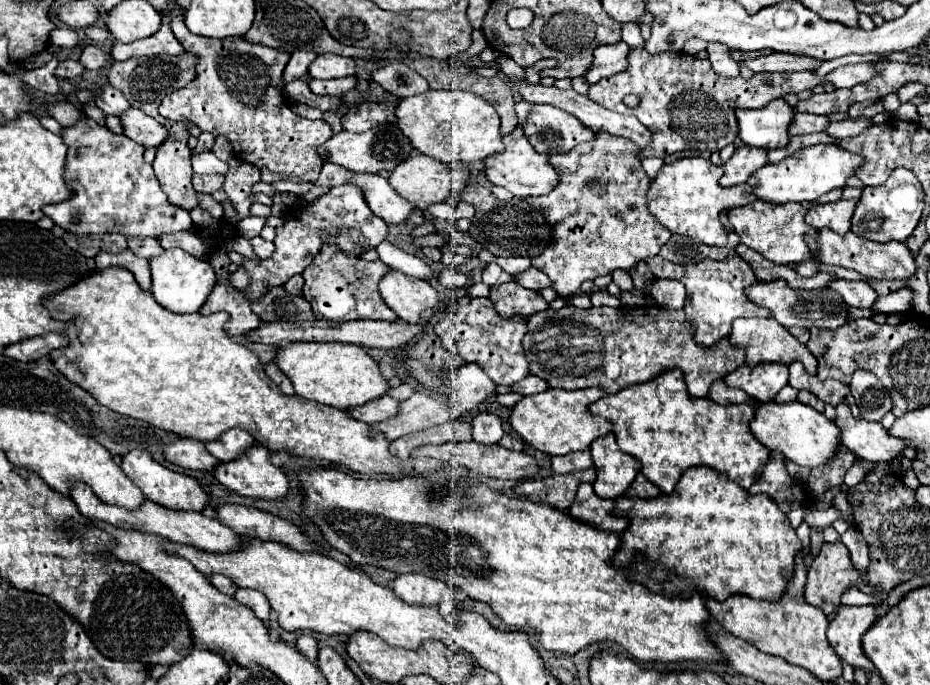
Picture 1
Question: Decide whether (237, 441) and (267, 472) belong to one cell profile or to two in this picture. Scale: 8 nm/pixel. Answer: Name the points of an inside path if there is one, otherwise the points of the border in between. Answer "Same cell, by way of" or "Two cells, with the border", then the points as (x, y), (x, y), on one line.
Two cells, with the border (222, 463), (228, 464), (229, 461), (240, 460), (240, 458), (244, 456), (244, 454), (248, 452), (248, 450), (252, 448), (254, 444), (256, 444)

